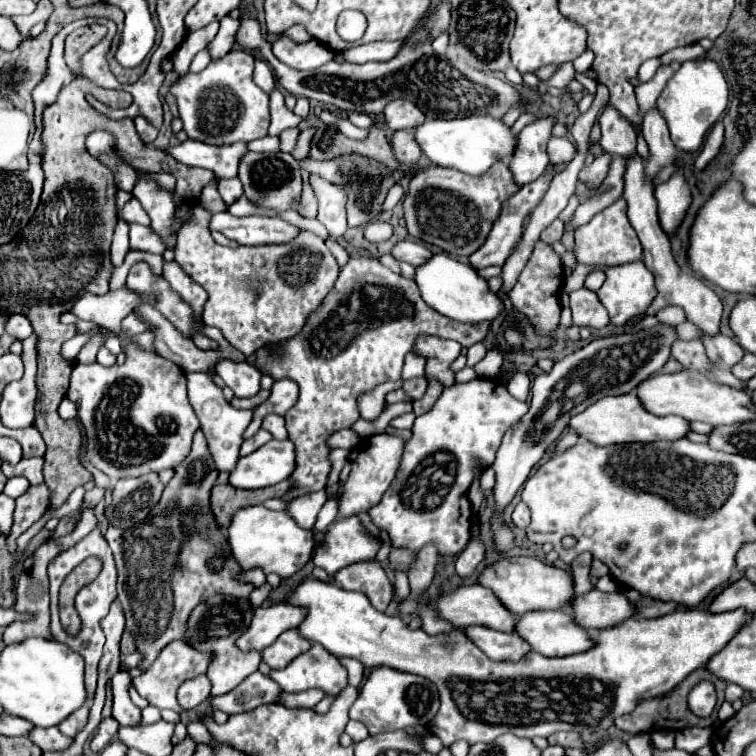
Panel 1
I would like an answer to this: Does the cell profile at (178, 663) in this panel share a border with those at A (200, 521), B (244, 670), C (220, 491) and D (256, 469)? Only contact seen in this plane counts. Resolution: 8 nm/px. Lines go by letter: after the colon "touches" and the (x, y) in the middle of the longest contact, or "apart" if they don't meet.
A: touches (160, 652)
B: touches (201, 649)
C: apart
D: apart

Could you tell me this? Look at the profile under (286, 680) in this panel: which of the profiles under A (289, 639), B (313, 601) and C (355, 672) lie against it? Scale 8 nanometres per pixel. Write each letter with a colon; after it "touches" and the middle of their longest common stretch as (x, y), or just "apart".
A: touches (292, 659)
B: touches (326, 648)
C: touches (346, 670)

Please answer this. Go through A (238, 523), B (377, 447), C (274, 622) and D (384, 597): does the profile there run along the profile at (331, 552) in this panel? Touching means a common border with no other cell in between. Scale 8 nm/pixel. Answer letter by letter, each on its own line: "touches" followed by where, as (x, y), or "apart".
A: touches (313, 554)
B: touches (346, 518)
C: apart
D: touches (353, 564)

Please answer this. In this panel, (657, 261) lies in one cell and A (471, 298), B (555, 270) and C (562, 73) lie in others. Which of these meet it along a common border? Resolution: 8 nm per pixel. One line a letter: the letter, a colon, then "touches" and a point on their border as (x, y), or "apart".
A: apart
B: apart
C: apart

